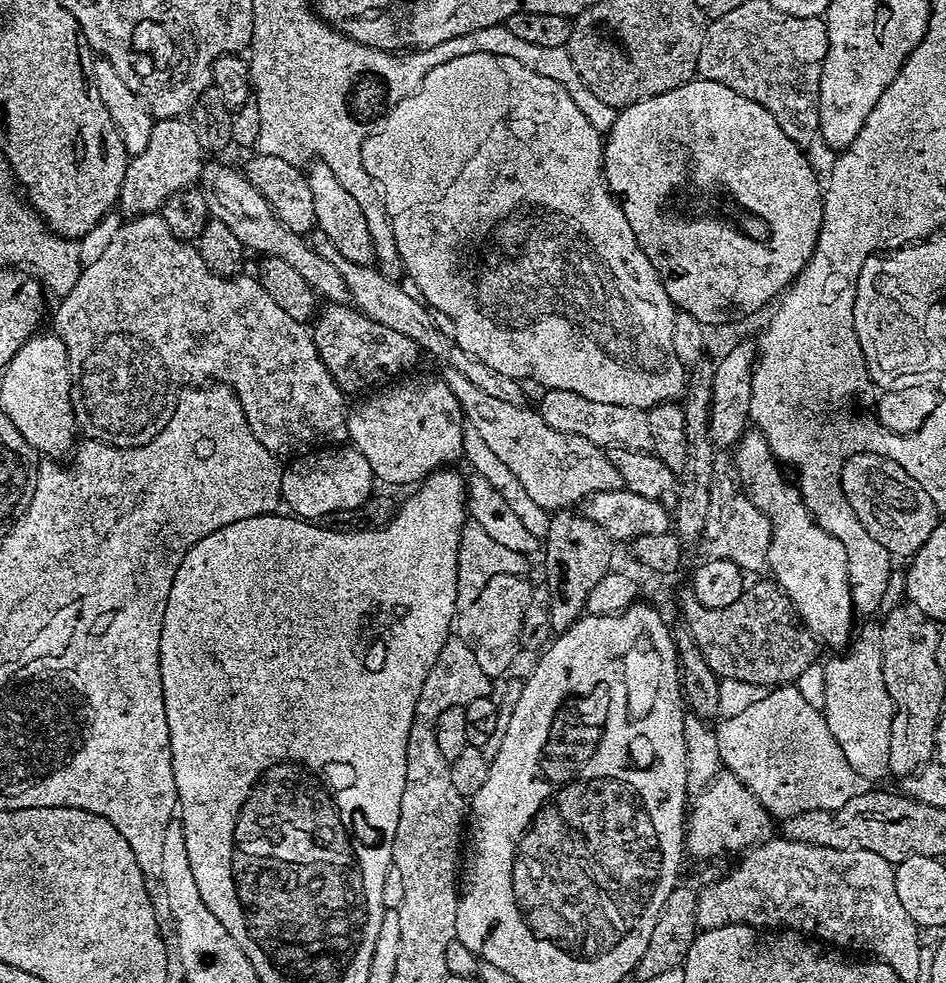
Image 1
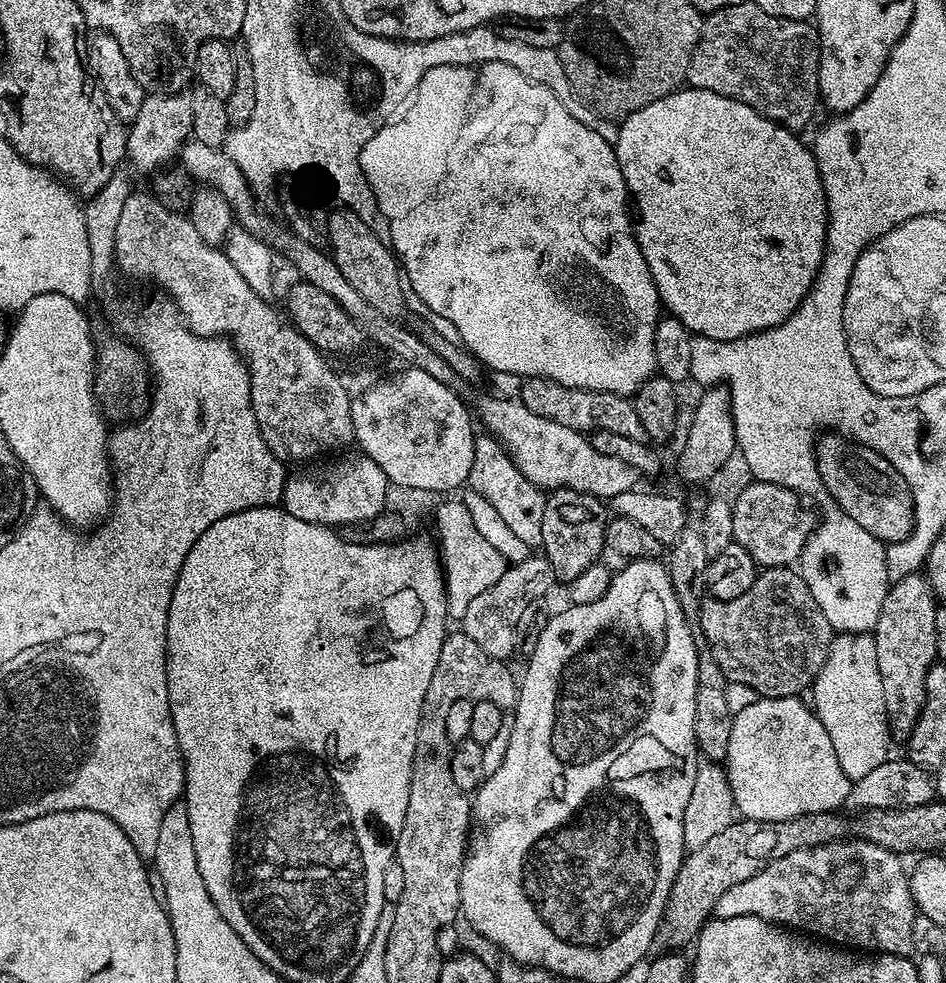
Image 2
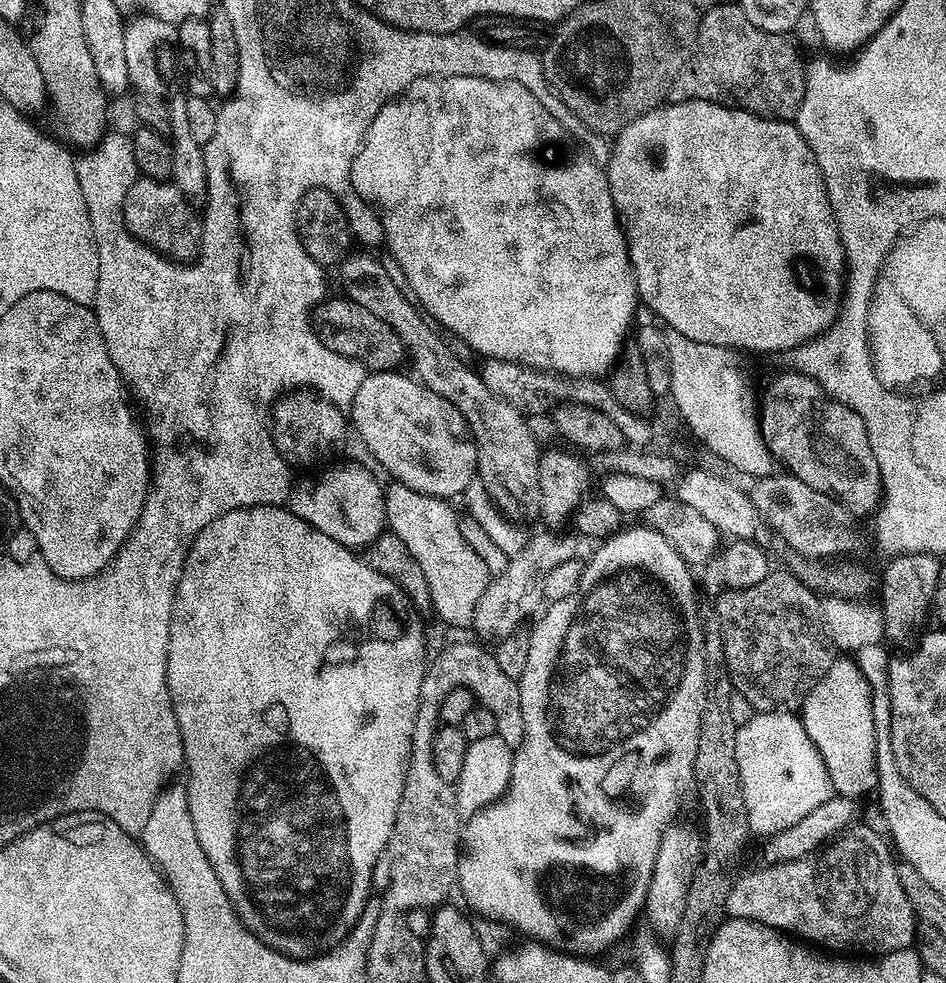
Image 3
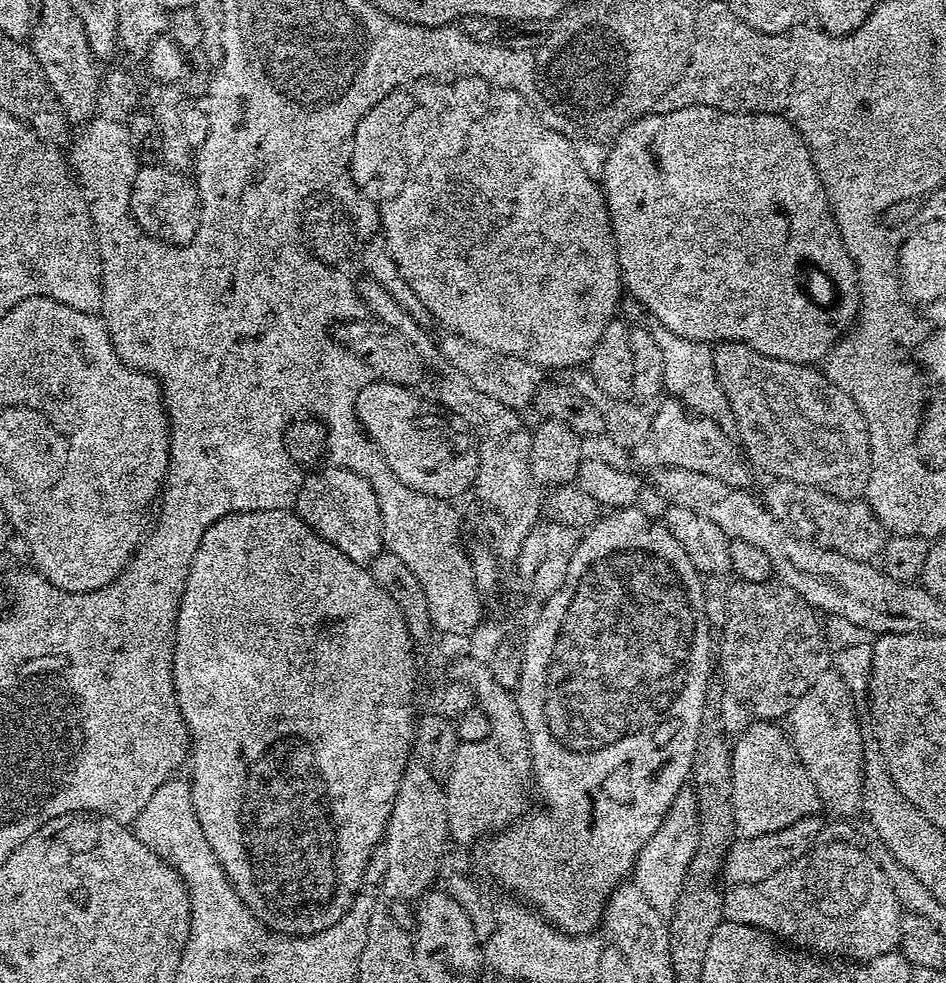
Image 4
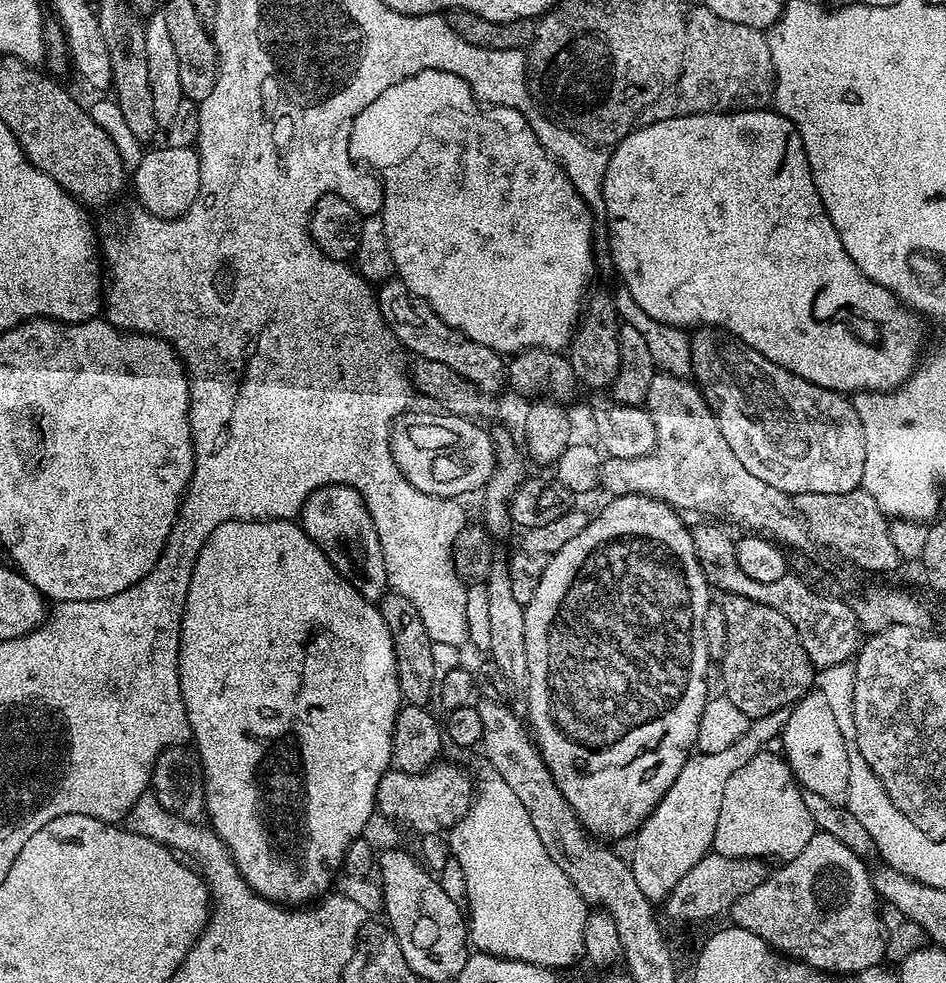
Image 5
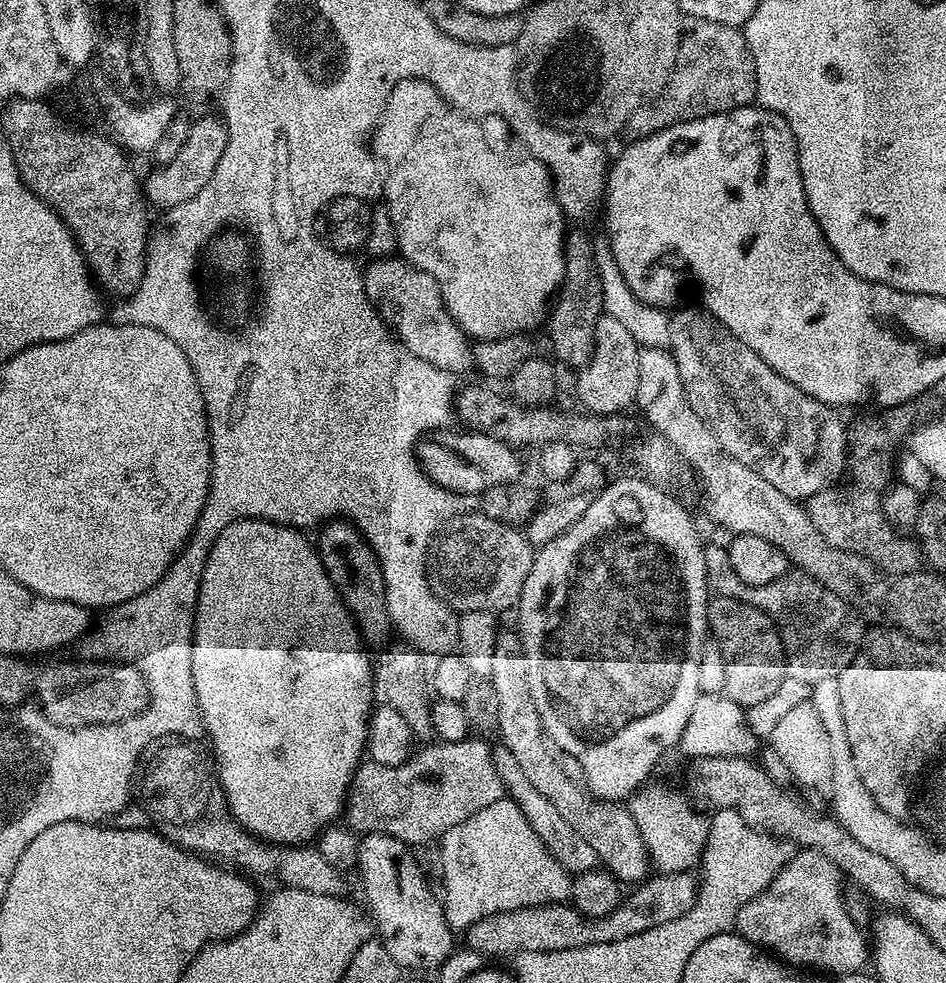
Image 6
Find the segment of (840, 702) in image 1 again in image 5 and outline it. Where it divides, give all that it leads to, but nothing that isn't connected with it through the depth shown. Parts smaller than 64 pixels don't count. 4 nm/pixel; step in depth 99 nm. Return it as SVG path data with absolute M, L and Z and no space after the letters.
M819 690L806 693L801 700L791 705L782 733L783 740L783 759L792 767L792 775L796 777L801 789L820 794L832 804L841 803L846 794L848 777L846 750L849 743L846 741L845 733L838 730L830 705Z

